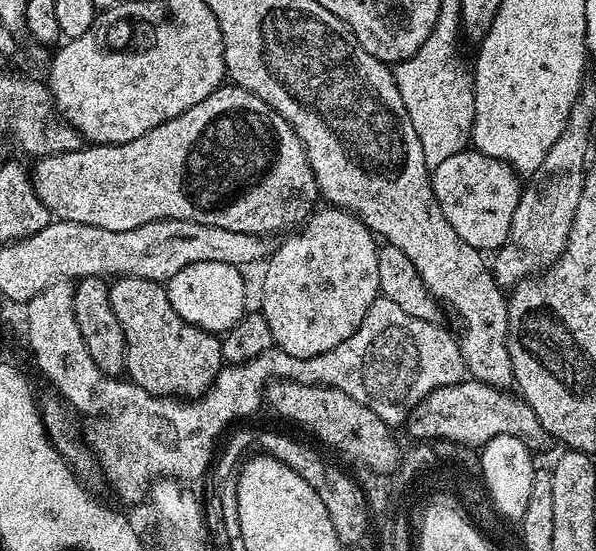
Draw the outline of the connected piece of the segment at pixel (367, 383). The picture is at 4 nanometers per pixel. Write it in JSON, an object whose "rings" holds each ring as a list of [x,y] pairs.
{"rings":[[[380,297],[373,301],[373,305],[369,305],[369,313],[365,313],[361,325],[357,325],[354,333],[345,337],[345,341],[341,341],[337,349],[329,349],[329,353],[321,353],[317,357],[293,357],[272,345],[253,361],[224,365],[211,386],[190,401],[183,397],[154,395],[123,377],[107,377],[97,388],[101,403],[103,399],[103,419],[97,420],[85,431],[85,439],[94,458],[103,462],[103,475],[111,482],[112,489],[125,502],[139,503],[148,498],[152,482],[160,477],[191,481],[187,479],[199,479],[209,471],[217,451],[215,442],[218,441],[219,434],[234,419],[243,419],[246,415],[253,414],[259,406],[262,408],[267,384],[277,379],[296,379],[305,385],[341,389],[341,393],[349,393],[353,401],[361,401],[361,405],[373,409],[373,413],[377,413],[381,421],[389,425],[403,425],[411,410],[426,395],[433,393],[438,387],[462,383],[467,375],[467,366],[463,363],[463,354],[456,338],[437,324],[438,322],[429,319],[409,317],[405,309]]]}

